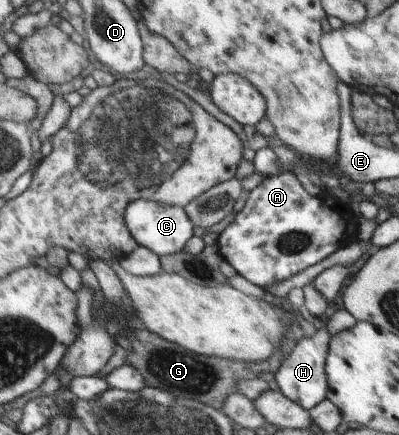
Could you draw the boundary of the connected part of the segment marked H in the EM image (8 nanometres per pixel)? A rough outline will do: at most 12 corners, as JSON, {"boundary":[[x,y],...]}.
{"boundary":[[330,333],[304,337],[275,373],[280,392],[310,412],[328,390]]}

